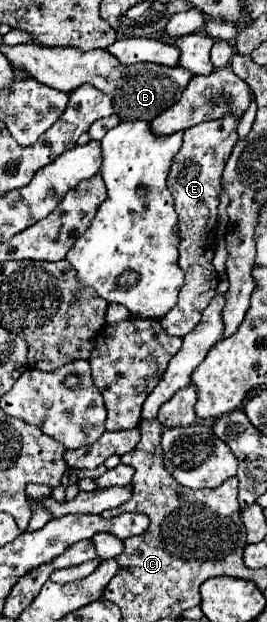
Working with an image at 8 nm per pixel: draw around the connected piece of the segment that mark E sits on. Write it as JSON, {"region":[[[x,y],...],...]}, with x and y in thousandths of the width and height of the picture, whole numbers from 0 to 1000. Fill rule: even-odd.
{"region":[[[843,186],[798,196],[753,196],[693,209],[685,235],[640,260],[625,299],[655,322],[655,341],[670,350],[670,428],[693,437],[693,457],[670,469],[670,486],[596,518],[640,540],[708,537],[753,514],[753,502],[790,486],[813,463],[813,434],[798,428],[805,408],[805,370],[813,370],[813,328],[820,328],[820,289],[858,257],[858,248],[888,228],[888,193]]]}

